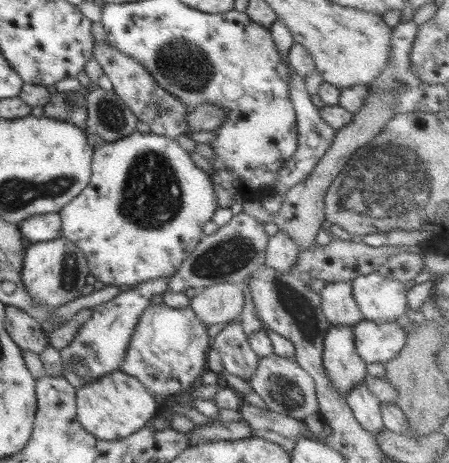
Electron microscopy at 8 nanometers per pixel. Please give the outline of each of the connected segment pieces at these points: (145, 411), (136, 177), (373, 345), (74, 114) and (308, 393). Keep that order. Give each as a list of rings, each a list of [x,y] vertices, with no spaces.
[[[120,370],[98,377],[75,389],[77,415],[82,428],[100,440],[121,439],[142,427],[154,418],[158,405],[154,394],[138,379]]]
[[[136,131],[132,132],[130,136],[116,140],[116,142],[100,143],[94,146],[90,182],[76,198],[70,200],[62,208],[59,216],[62,222],[62,236],[71,240],[84,253],[89,273],[93,274],[96,280],[99,280],[102,284],[119,287],[124,286],[124,284],[134,286],[150,279],[170,278],[180,268],[182,261],[196,248],[197,242],[200,242],[200,239],[204,235],[202,228],[204,228],[207,222],[212,220],[213,213],[219,208],[214,185],[209,175],[196,166],[190,154],[184,148],[181,148],[178,142],[164,136],[154,135],[153,133],[142,134],[142,132]]]
[[[362,319],[353,326],[354,346],[366,364],[386,364],[402,351],[408,334],[397,322]]]
[[[57,91],[51,94],[49,102],[43,107],[43,116],[75,124],[81,130],[86,131],[86,106],[85,96],[81,93]]]
[[[275,353],[260,357],[254,374],[248,378],[253,391],[266,402],[267,408],[294,419],[304,420],[319,410],[313,378],[294,360]]]

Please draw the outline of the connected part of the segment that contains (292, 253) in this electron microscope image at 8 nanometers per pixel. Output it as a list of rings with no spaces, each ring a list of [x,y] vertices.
[[[280,230],[270,235],[265,250],[265,266],[282,274],[293,270],[299,255],[299,246],[292,237]]]

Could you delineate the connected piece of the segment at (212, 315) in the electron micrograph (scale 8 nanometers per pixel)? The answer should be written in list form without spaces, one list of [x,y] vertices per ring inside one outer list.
[[[222,282],[201,288],[191,298],[190,308],[207,328],[238,318],[244,306],[242,289],[235,284]]]

